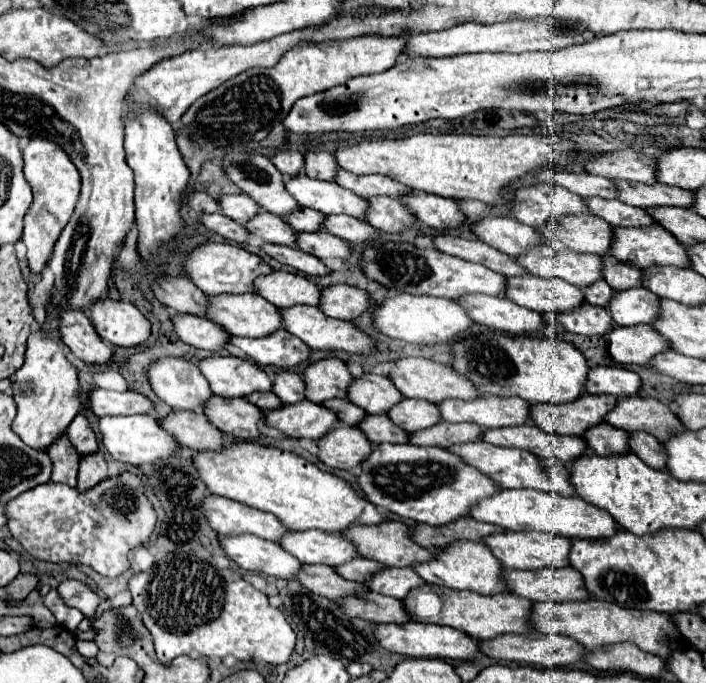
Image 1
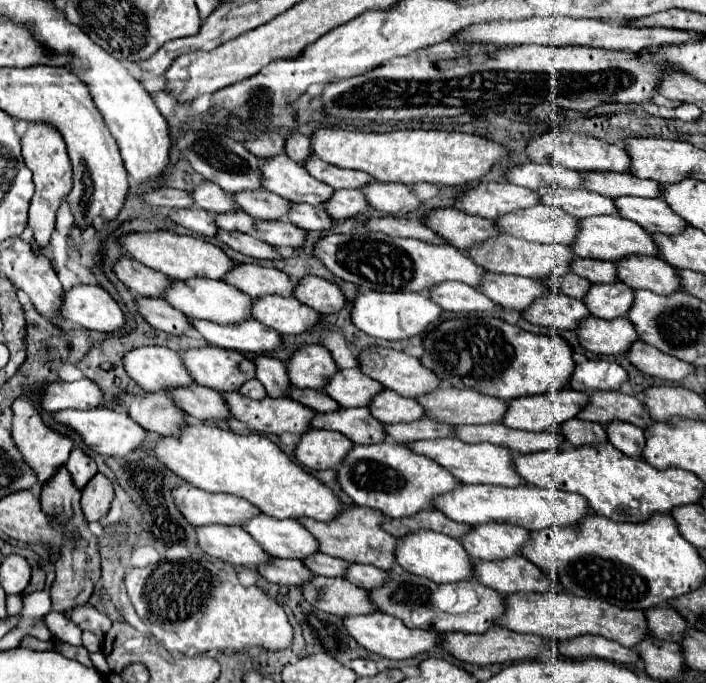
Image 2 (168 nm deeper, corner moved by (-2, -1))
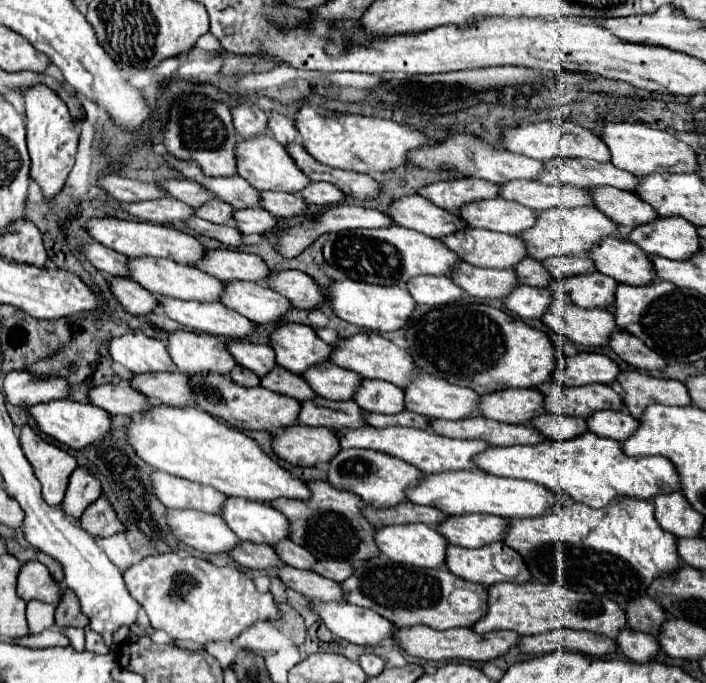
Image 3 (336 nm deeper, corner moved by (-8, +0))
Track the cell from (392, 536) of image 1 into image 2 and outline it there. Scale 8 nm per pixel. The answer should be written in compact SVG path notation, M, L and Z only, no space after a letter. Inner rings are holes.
M350 504L334 518L334 522L316 522L312 518L298 518L298 520L300 524L308 526L308 532L314 534L314 538L318 540L318 550L328 556L354 564L372 564L382 570L390 570L394 566L394 550L398 540L382 530L380 524L386 520L386 516L380 514L380 510Z

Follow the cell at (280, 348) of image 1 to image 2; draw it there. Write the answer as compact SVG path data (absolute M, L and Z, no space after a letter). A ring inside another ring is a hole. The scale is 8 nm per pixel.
M190 318L190 324L206 338L206 342L226 350L270 354L280 348L280 334L252 318L248 322L238 322L238 326L220 326L198 318Z

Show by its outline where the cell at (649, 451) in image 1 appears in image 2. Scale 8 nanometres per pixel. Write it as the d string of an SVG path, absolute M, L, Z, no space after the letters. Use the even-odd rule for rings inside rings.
M610 422L604 426L608 430L608 442L614 448L620 448L626 456L640 458L644 446L644 430L638 426L630 426L628 422Z

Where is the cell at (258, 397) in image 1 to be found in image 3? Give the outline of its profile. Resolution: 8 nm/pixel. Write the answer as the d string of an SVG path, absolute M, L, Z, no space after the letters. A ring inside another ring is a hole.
M238 365L238 369L234 369L234 373L230 373L230 377L242 387L258 387L260 385L260 377L256 373L252 373L250 369L240 367L240 365Z

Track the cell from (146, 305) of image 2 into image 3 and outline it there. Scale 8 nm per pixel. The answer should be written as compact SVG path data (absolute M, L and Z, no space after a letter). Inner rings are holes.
M114 277L110 281L110 285L112 285L112 293L118 297L118 301L124 305L124 309L132 315L150 315L160 309L154 293L150 293L136 281L130 281L124 277Z

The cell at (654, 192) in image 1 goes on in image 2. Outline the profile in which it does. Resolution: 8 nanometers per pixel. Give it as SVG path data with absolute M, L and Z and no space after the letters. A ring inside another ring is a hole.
M582 172L584 174L584 188L590 192L598 192L608 198L618 196L644 196L644 198L656 198L660 196L662 184L652 180L642 180L632 174L620 174L620 172Z

